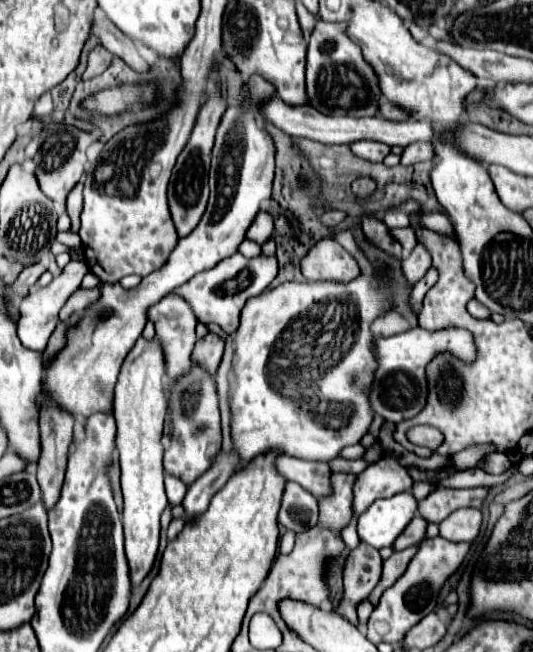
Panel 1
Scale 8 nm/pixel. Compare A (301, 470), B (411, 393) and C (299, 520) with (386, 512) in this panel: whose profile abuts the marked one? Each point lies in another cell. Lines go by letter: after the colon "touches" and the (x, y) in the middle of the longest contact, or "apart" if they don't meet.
A: apart
B: apart
C: apart

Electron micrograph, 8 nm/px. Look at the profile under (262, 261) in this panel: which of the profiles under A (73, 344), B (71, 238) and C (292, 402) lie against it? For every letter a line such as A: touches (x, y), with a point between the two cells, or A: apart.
A: touches (203, 270)
B: apart
C: touches (245, 305)

